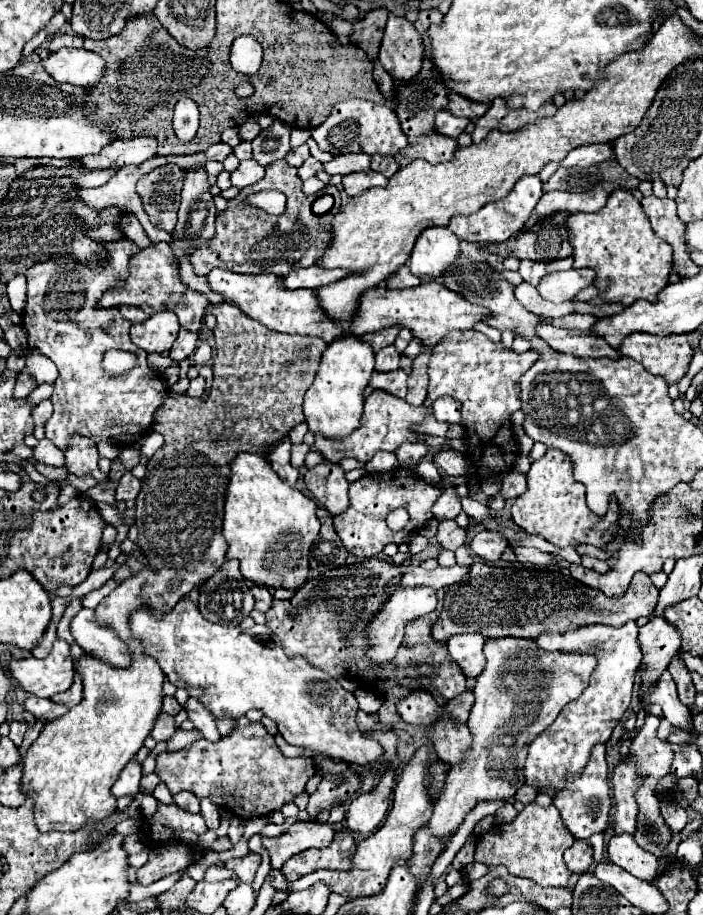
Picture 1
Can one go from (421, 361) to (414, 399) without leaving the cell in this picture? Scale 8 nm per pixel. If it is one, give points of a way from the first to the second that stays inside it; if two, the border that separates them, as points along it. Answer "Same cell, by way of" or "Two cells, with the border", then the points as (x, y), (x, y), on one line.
Same cell, by way of (420, 380)

